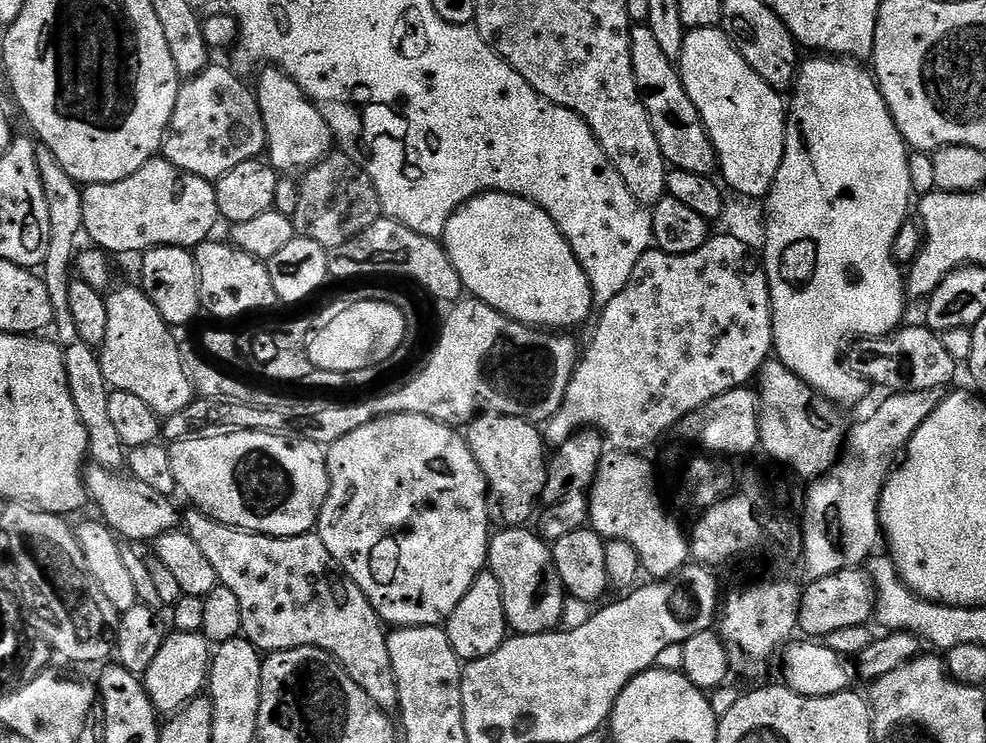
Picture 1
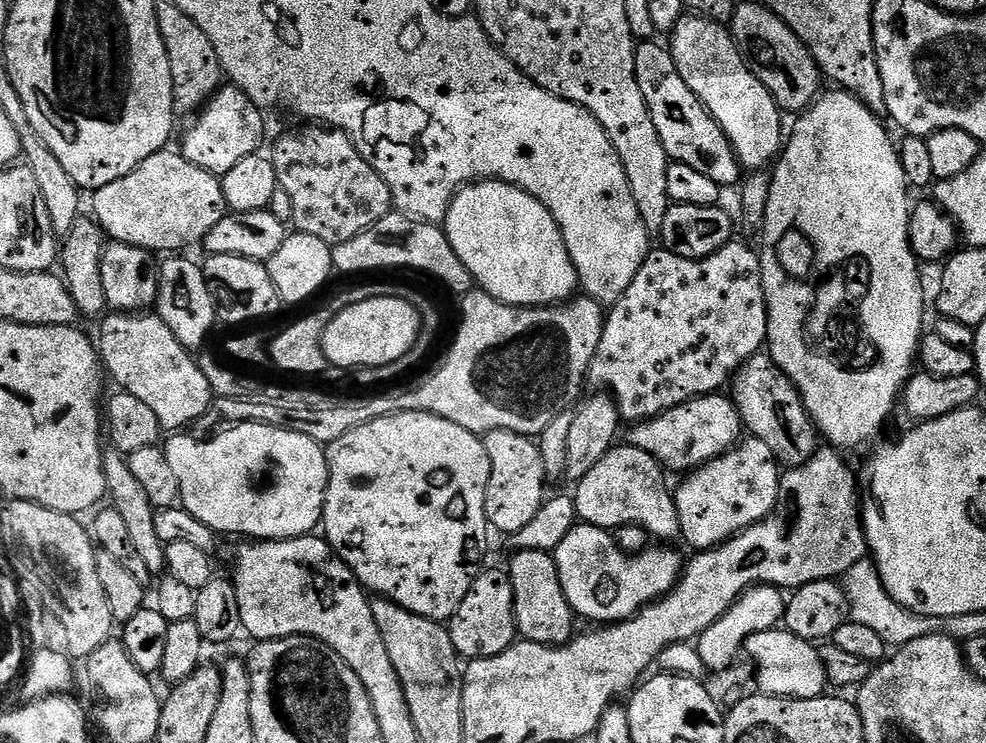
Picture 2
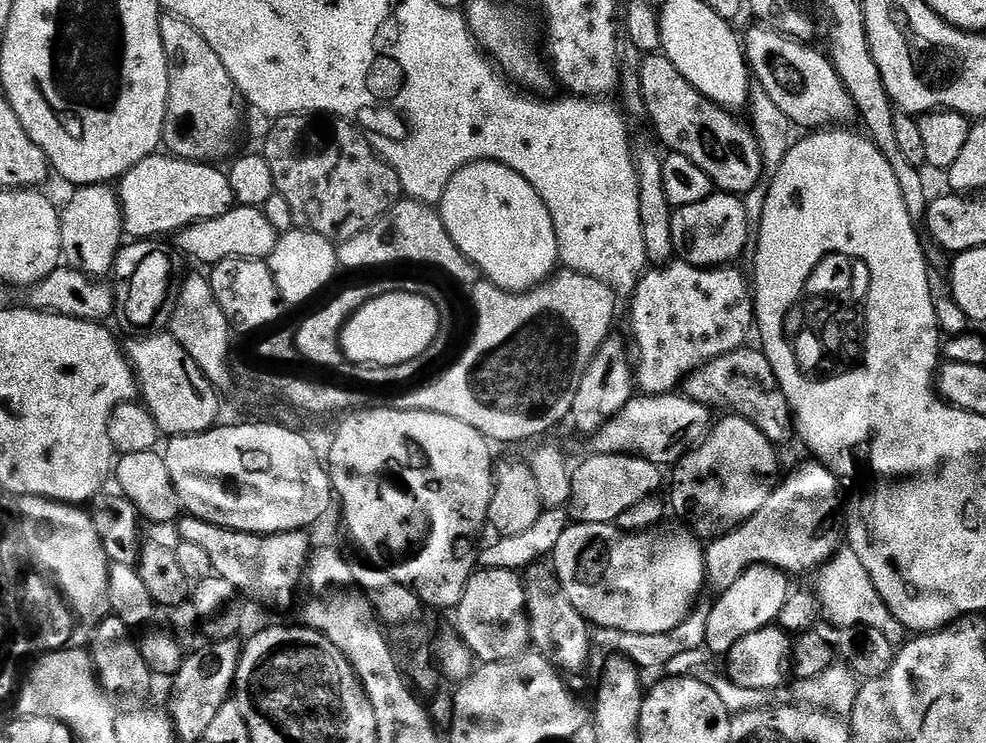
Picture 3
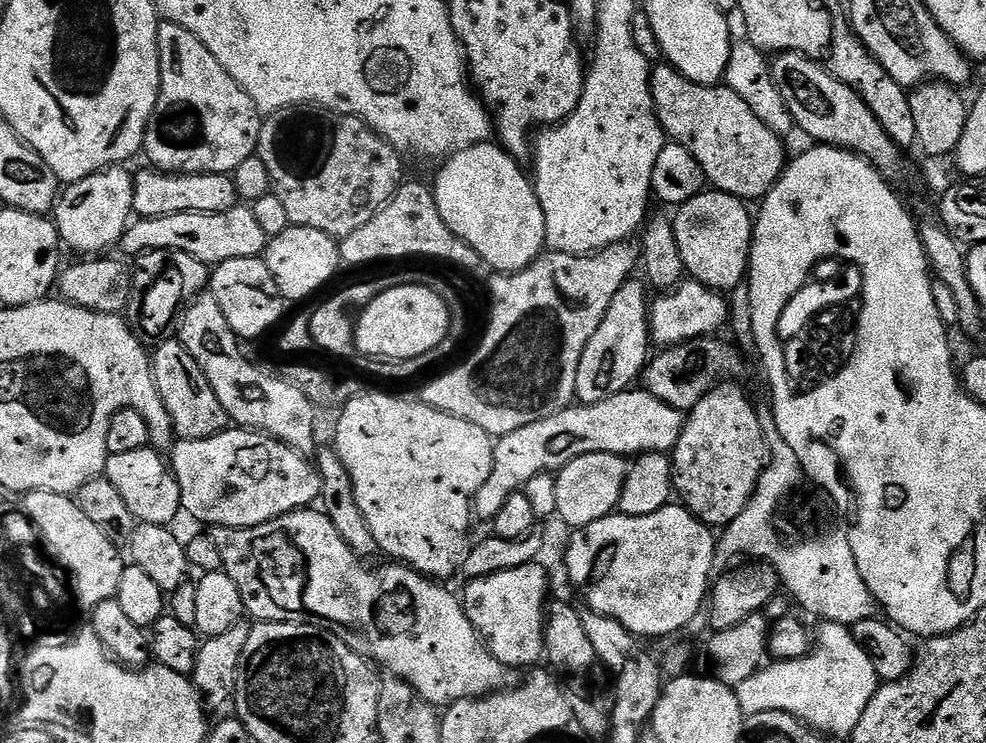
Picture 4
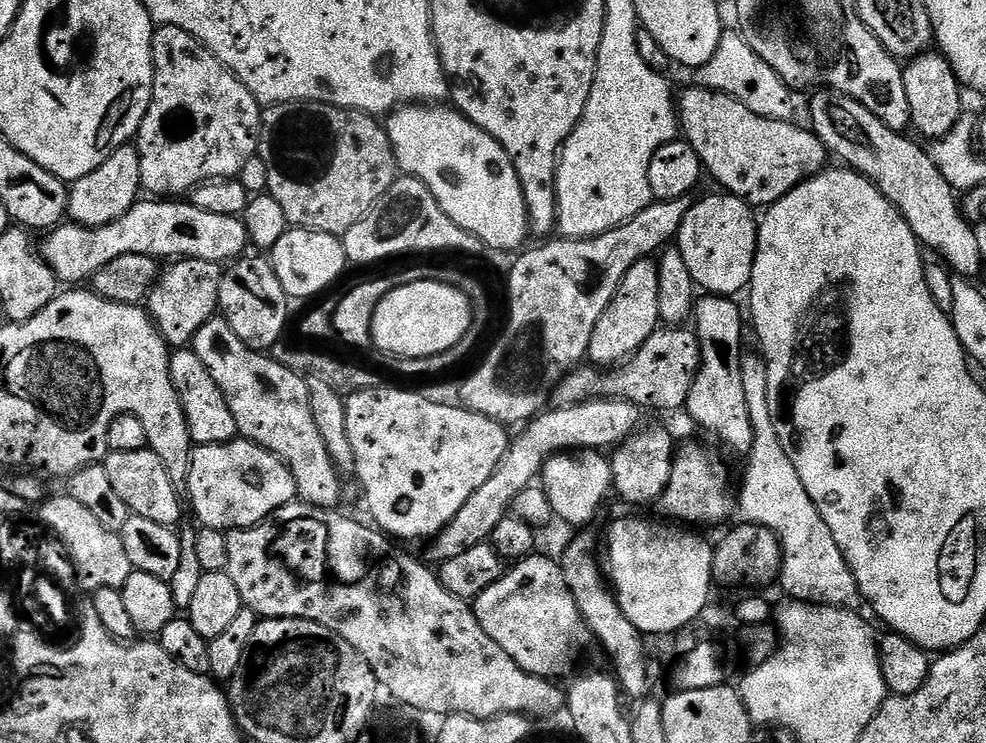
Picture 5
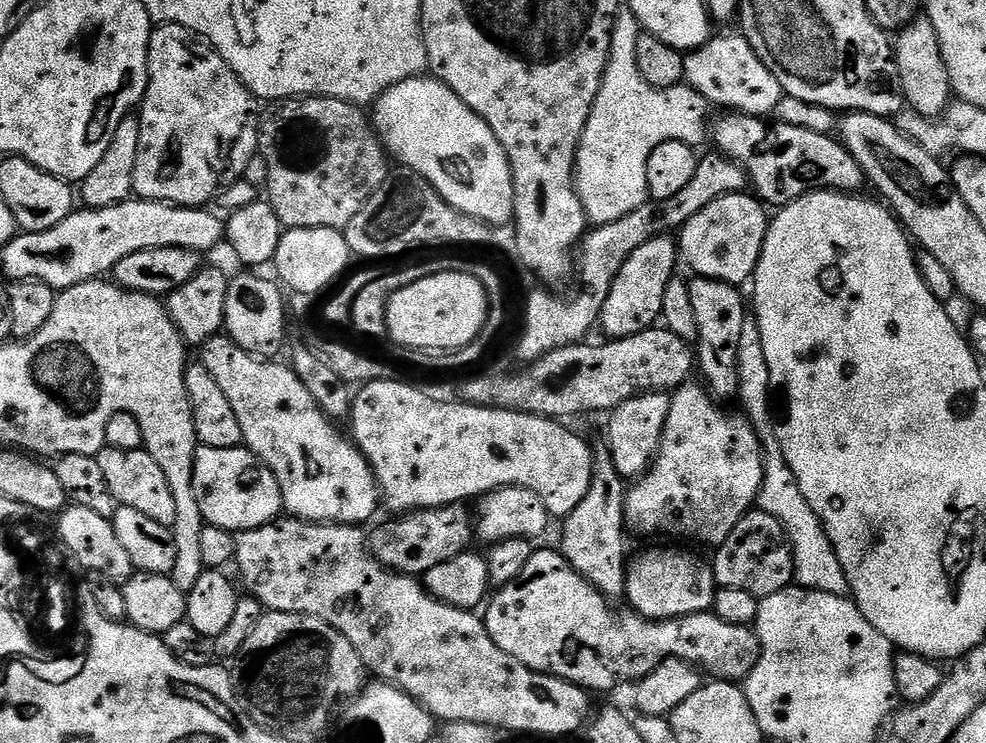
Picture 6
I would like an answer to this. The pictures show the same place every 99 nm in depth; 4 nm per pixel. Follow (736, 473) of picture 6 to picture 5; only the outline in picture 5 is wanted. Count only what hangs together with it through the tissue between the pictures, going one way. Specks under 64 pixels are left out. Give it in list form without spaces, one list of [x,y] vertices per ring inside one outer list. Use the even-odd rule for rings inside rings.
[[[700,444],[679,445],[672,462],[672,473],[664,492],[660,495],[658,508],[665,512],[667,519],[679,522],[684,526],[696,526],[692,524],[720,524],[728,520],[738,508],[738,496],[734,491],[734,484],[728,481],[728,468],[720,460],[715,460]]]

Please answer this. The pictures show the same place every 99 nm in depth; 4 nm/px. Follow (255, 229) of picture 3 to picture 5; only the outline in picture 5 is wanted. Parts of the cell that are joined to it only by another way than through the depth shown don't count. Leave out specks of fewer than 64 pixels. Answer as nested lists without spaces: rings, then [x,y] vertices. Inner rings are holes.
[[[144,198],[129,212],[122,214],[122,218],[106,226],[87,228],[64,222],[45,236],[48,237],[44,240],[44,248],[42,244],[44,261],[64,286],[80,286],[83,280],[84,283],[91,281],[92,275],[102,270],[102,266],[114,262],[114,258],[122,258],[122,254],[232,262],[243,257],[250,244],[241,217],[210,214],[206,210],[198,210],[198,206],[190,202],[177,202],[172,198]]]

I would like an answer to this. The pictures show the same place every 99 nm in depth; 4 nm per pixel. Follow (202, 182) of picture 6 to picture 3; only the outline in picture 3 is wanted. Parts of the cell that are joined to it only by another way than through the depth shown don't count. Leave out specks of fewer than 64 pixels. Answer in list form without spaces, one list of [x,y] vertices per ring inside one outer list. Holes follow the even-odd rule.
[[[161,15],[160,33],[168,63],[168,105],[162,130],[162,148],[179,160],[220,162],[223,156],[233,155],[236,131],[245,105],[237,92],[222,58],[210,50],[206,38],[182,18]],[[241,104],[241,105],[240,105]],[[244,107],[244,108],[243,108]],[[232,152],[232,153],[231,153]]]

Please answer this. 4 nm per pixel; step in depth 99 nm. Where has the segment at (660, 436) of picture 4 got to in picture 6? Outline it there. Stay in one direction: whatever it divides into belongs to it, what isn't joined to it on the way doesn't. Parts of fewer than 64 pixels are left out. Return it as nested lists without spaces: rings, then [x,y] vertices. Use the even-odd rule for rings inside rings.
[[[463,503],[447,504],[441,508],[422,508],[415,512],[397,515],[388,518],[385,524],[377,526],[368,536],[368,549],[372,551],[372,557],[384,568],[392,572],[401,572],[404,576],[423,577],[425,572],[434,570],[434,566],[442,566],[442,562],[450,562],[458,558],[462,553],[469,551],[474,538],[474,516],[467,512]]]

